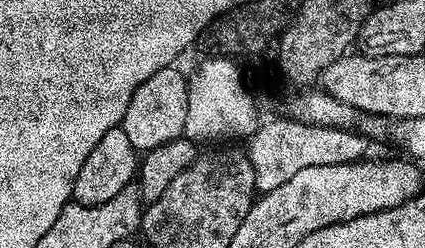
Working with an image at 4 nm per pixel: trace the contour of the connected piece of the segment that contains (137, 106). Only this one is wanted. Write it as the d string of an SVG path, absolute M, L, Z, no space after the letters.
M166 66L156 72L156 76L148 76L148 80L136 88L136 96L132 96L132 104L128 104L128 112L124 112L121 124L124 136L128 136L134 150L145 152L160 148L160 144L168 144L168 140L183 137L188 113L187 83L186 74L182 75L174 66Z

